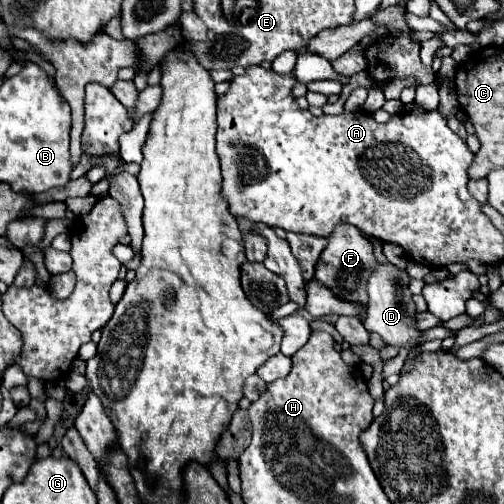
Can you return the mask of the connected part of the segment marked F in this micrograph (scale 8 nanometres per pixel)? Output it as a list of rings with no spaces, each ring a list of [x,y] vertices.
[[[340,223],[340,225],[336,225],[334,233],[328,237],[328,247],[322,251],[322,255],[318,259],[314,279],[318,283],[322,283],[324,287],[332,287],[334,295],[338,295],[340,299],[346,299],[346,301],[358,303],[358,305],[366,305],[368,303],[366,283],[370,279],[370,271],[374,271],[376,265],[378,265],[378,259],[374,257],[374,249],[360,235],[360,229],[354,225],[348,225],[348,223]]]

